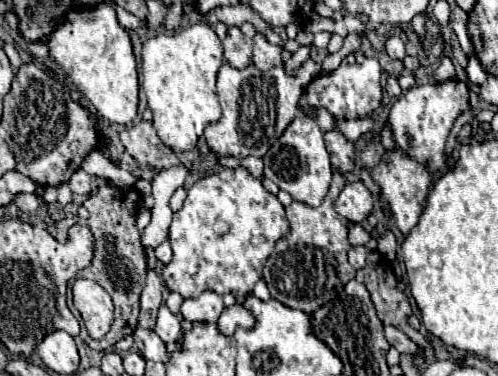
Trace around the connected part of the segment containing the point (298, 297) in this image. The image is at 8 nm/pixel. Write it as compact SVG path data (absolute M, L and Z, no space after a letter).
M334 171L330 191L320 207L310 207L302 201L292 201L292 205L286 207L290 233L276 243L272 255L264 265L262 279L266 281L270 295L290 309L300 309L304 313L316 311L318 307L334 299L344 289L344 285L356 275L356 271L348 265L346 259L346 251L350 249L348 221L334 211L334 199L344 189L344 185L344 177L338 171Z

